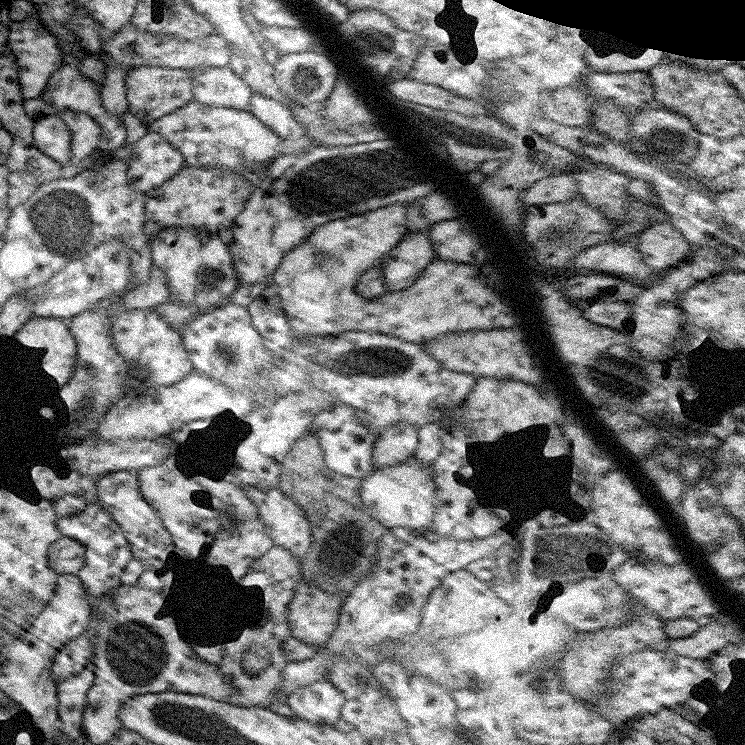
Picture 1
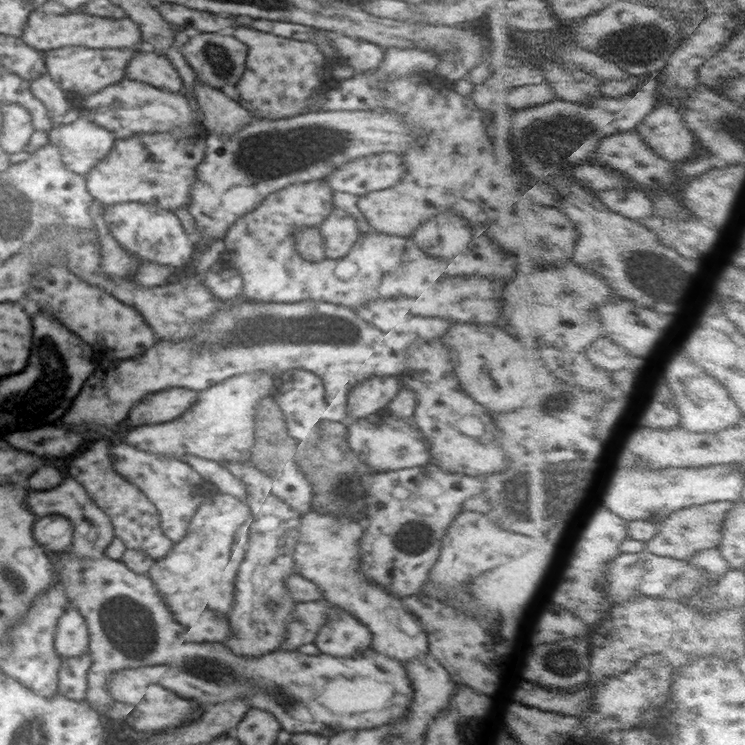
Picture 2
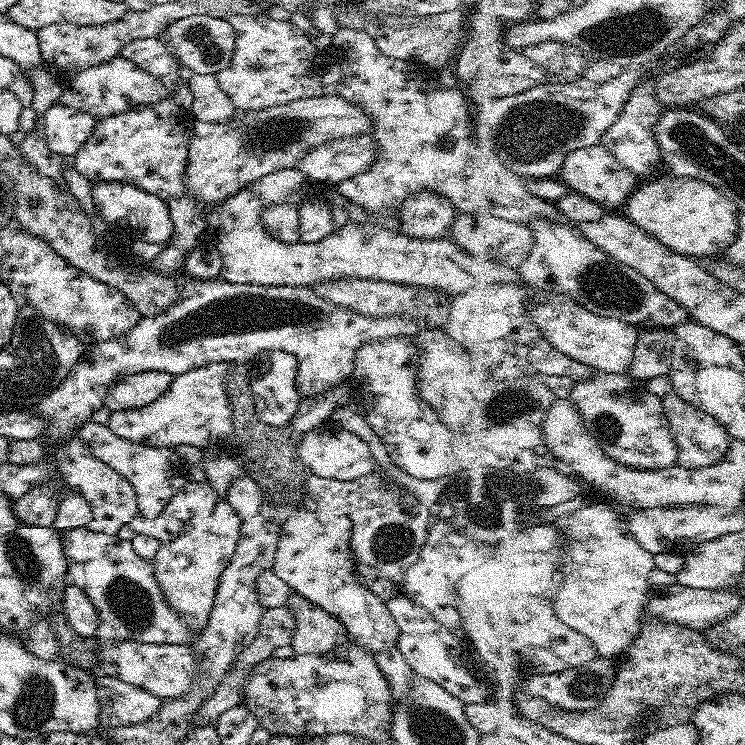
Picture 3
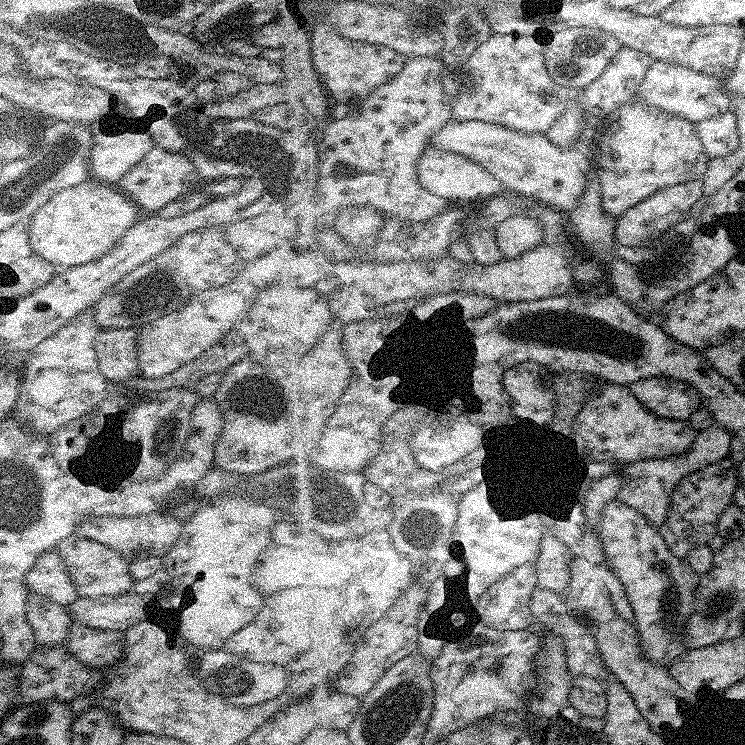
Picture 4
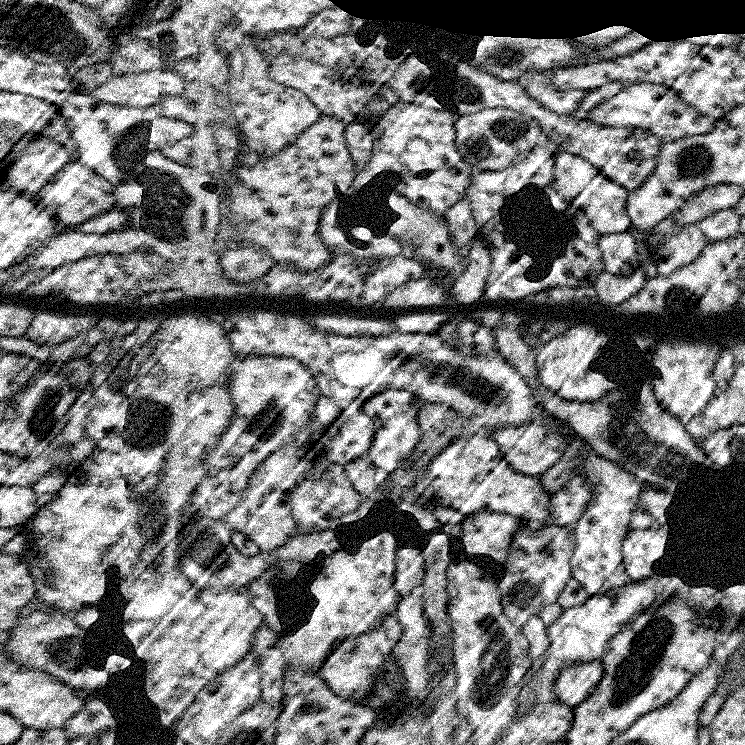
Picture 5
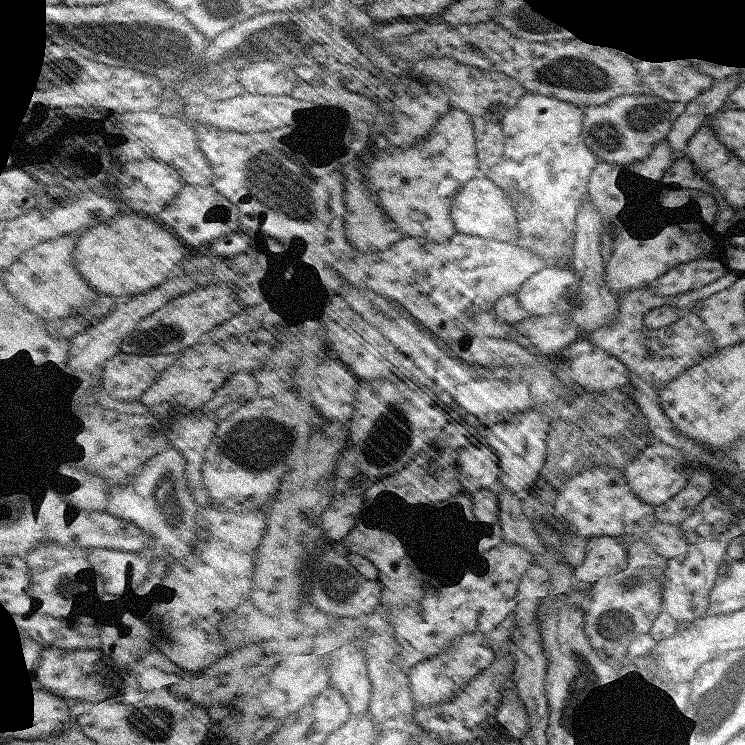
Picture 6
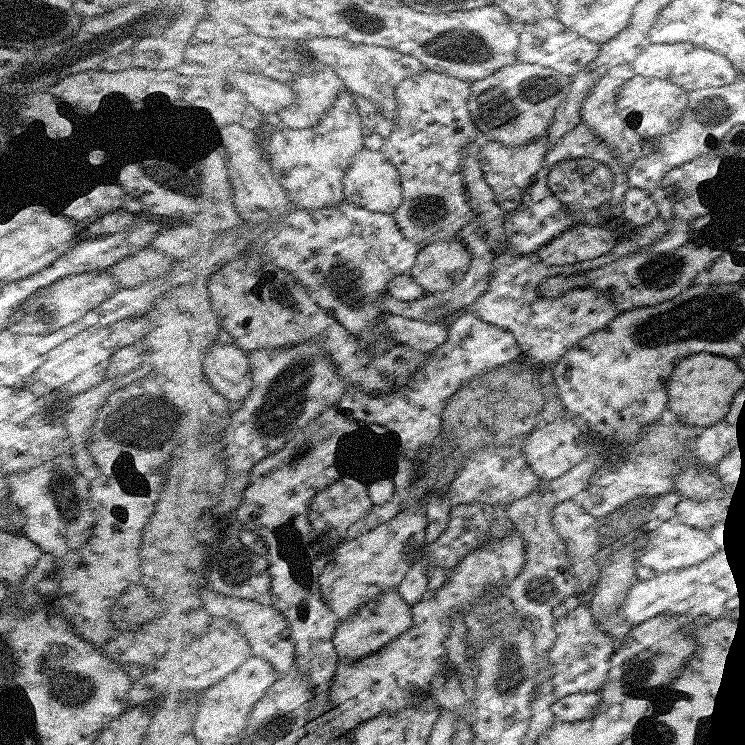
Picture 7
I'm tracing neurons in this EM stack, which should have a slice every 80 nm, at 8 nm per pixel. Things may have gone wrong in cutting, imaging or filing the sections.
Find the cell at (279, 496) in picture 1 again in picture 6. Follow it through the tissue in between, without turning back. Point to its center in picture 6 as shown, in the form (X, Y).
(534, 586)

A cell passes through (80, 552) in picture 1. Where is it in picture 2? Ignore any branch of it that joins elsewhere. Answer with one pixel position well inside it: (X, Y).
(54, 534)

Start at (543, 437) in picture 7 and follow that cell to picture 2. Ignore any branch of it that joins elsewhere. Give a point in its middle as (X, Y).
(163, 407)

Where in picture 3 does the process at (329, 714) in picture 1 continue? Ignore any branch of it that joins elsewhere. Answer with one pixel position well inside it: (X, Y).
(316, 632)

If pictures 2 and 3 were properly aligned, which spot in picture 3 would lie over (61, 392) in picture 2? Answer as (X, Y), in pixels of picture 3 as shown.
(46, 372)

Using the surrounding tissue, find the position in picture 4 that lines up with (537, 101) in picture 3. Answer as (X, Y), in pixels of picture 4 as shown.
(245, 134)

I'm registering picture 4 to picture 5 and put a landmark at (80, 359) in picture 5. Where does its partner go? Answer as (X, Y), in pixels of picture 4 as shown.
(192, 387)

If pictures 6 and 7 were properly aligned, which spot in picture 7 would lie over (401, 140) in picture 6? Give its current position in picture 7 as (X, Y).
(288, 115)

